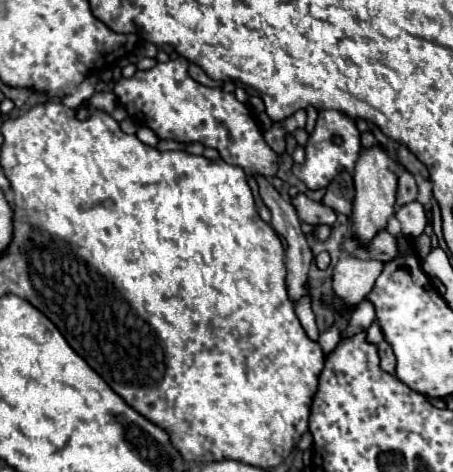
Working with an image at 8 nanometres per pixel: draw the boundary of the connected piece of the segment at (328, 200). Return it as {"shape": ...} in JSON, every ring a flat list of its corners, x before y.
{"shape":[[347,172,339,174,329,186,323,196,323,204,331,206,339,214,351,216,351,204,353,204,353,184,351,176]]}

